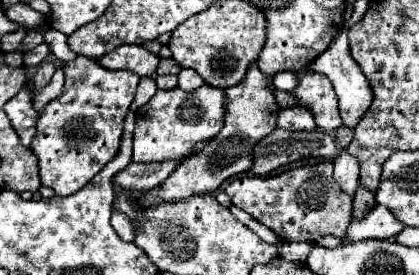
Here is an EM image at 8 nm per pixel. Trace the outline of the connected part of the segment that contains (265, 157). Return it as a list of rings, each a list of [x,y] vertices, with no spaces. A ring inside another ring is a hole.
[[[274,129],[254,147],[250,171],[254,175],[268,175],[286,163],[308,157],[332,161],[338,153],[340,149],[334,137],[322,133],[322,129],[314,129],[308,133],[286,133],[282,129]]]

